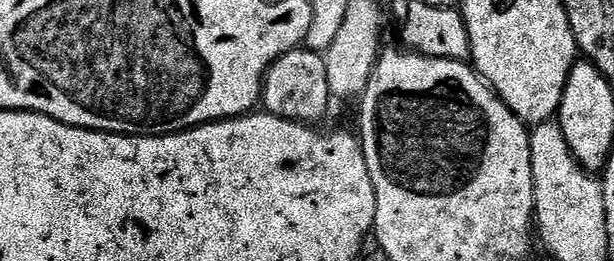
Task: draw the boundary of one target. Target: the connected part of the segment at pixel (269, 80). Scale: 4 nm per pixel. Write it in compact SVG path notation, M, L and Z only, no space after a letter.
M300 47L278 57L264 73L259 101L262 110L275 117L299 124L317 124L331 103L323 55Z

